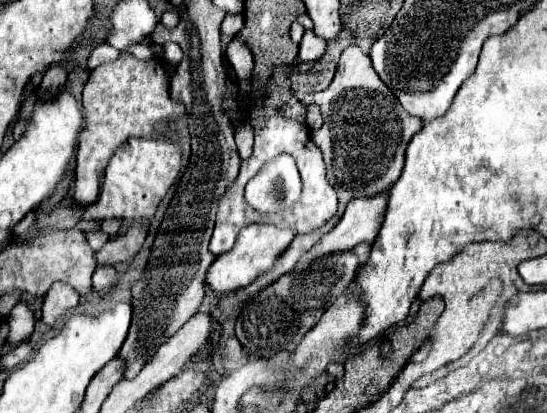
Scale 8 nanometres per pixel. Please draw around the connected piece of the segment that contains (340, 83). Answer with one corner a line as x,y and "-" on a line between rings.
344,51
344,55
338,61
336,75
328,89
314,95
314,101
320,105
324,125
314,131
314,143
324,153
324,163
328,169
328,183
338,193
338,213
330,223
326,223
320,229
314,229
312,233
298,235
294,243
290,243
290,249
286,249
286,255
278,261
278,267
274,271
268,271
266,275
260,275
254,283
248,287
236,291
234,297
224,297
218,303
218,315
228,317
232,313
232,307
240,301
246,301
250,295
258,293
266,285
274,283
284,273
290,273
294,269
294,263
302,253
306,253
310,247
314,247
322,235
332,231
336,223
340,221
346,205
356,197
374,197
386,189
390,189
396,179
402,173
404,167
404,151
416,131
422,129
422,119
410,117
408,111
398,103
394,93
386,87
386,83
378,77
374,67
368,63
368,57
362,51

